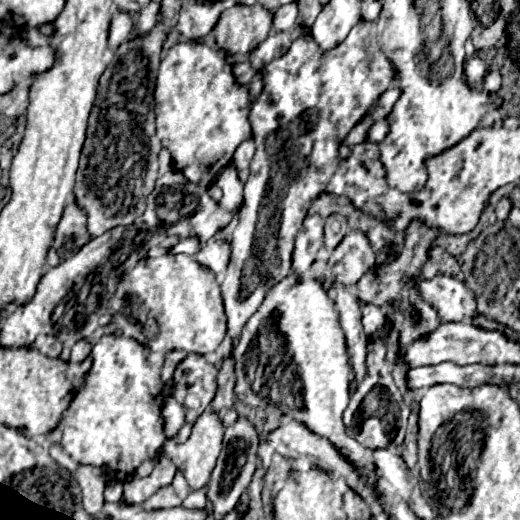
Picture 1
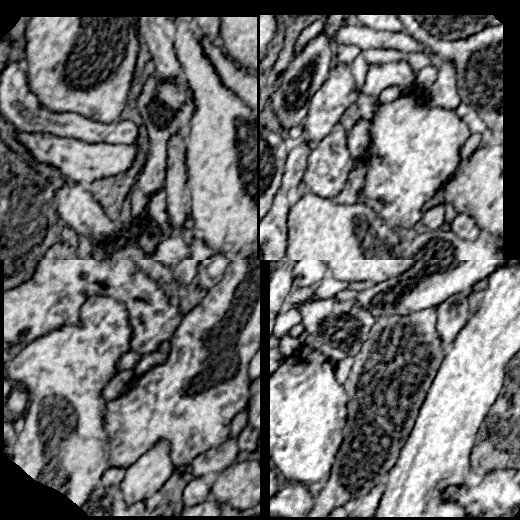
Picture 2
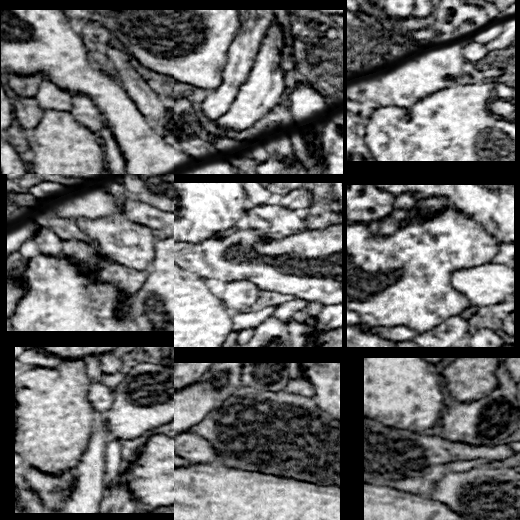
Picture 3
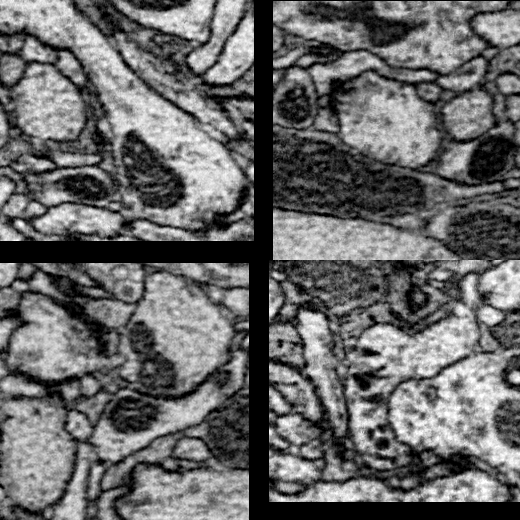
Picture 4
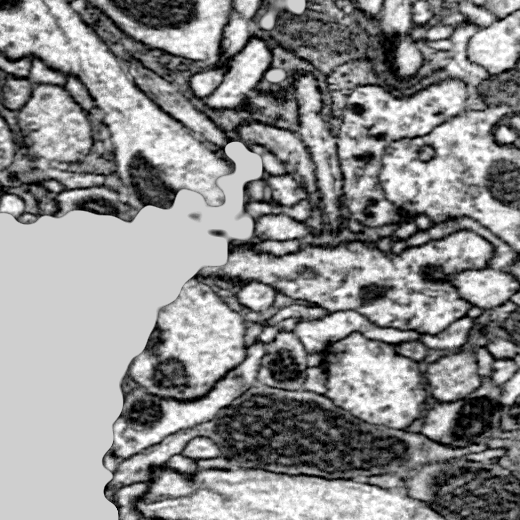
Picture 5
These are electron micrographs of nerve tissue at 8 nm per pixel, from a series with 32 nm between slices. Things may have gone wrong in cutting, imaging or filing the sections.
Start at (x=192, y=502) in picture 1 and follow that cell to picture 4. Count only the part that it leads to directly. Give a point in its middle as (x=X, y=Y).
(x=15, y=207)

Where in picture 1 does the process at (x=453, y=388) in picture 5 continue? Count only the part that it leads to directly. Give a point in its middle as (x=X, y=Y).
(x=239, y=28)

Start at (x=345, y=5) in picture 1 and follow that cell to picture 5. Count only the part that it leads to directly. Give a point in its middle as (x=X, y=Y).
(x=487, y=289)

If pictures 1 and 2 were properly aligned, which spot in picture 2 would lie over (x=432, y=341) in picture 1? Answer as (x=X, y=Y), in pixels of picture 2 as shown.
(x=99, y=166)

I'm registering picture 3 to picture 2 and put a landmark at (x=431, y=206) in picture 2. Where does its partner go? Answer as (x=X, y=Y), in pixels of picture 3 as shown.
(x=105, y=357)

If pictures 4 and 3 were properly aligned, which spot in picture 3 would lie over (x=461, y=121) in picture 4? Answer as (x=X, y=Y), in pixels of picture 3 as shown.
(x=462, y=383)

